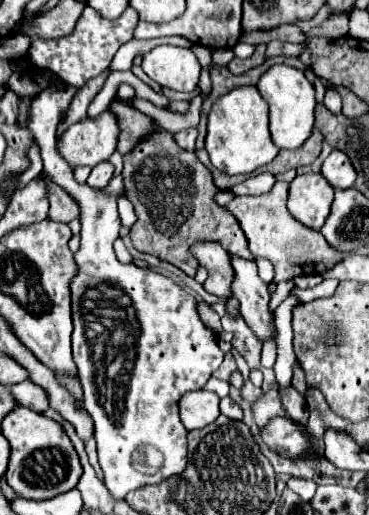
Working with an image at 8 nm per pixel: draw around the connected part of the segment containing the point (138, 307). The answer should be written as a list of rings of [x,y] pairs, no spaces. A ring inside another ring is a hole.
[[[51,85],[47,89],[43,89],[41,93],[35,95],[35,103],[31,103],[31,133],[35,135],[35,141],[39,143],[39,149],[41,149],[41,159],[43,159],[43,173],[53,181],[57,183],[59,187],[63,187],[79,205],[79,221],[81,221],[80,230],[80,249],[75,253],[75,261],[79,265],[79,275],[73,279],[71,283],[71,299],[73,299],[73,361],[79,369],[79,379],[81,379],[81,385],[83,385],[83,393],[85,393],[85,409],[87,413],[91,415],[93,419],[93,425],[95,425],[95,439],[97,439],[97,453],[99,453],[99,465],[103,469],[103,475],[105,475],[105,487],[109,489],[111,497],[113,499],[123,499],[127,493],[133,491],[133,489],[139,489],[139,487],[145,487],[145,485],[158,484],[173,475],[181,475],[187,467],[187,429],[183,427],[181,419],[179,419],[179,399],[187,393],[187,391],[197,391],[197,389],[203,389],[203,385],[209,381],[211,373],[215,369],[219,369],[225,353],[219,349],[217,345],[217,339],[215,339],[215,333],[211,329],[207,329],[201,319],[199,319],[199,313],[197,313],[197,301],[191,293],[183,291],[177,283],[173,283],[169,277],[163,277],[159,273],[153,273],[151,269],[141,269],[141,267],[135,267],[133,263],[131,265],[123,265],[117,261],[115,253],[113,253],[113,241],[121,229],[121,219],[119,219],[119,213],[117,213],[117,199],[119,195],[107,195],[103,191],[95,191],[91,187],[85,187],[83,183],[77,183],[75,177],[73,177],[73,169],[71,165],[59,155],[57,147],[55,147],[55,127],[61,123],[61,117],[63,113],[67,113],[69,109],[69,103],[73,101],[75,93],[79,91],[79,87],[71,87],[71,85]]]

